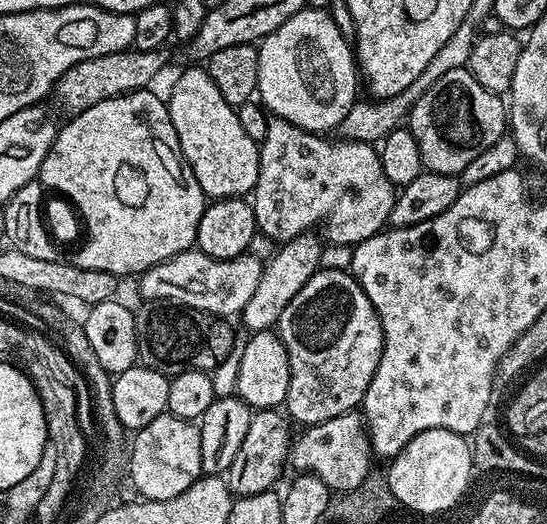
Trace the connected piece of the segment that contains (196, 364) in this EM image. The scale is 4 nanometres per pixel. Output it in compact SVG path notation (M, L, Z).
M146 300L142 307L134 310L136 324L136 344L141 365L159 370L164 375L173 376L189 370L205 370L211 372L222 364L232 352L236 330L229 326L227 319L221 314L209 314L203 310L191 310L188 306L179 306L169 302Z

